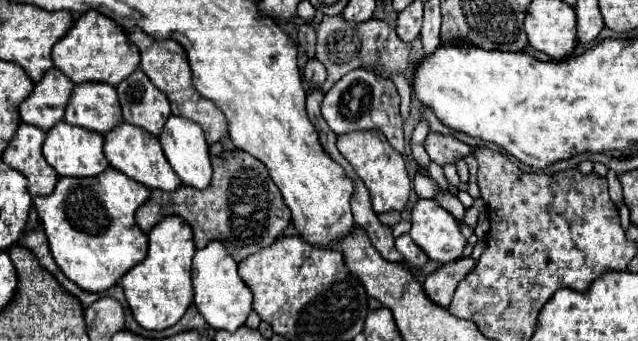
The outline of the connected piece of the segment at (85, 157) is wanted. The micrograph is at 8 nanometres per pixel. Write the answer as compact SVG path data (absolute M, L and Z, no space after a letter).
M66 121L56 123L52 129L46 131L46 141L44 141L44 157L46 161L56 169L58 175L68 175L68 177L94 177L102 173L108 167L108 161L102 153L102 143L104 137L96 131L82 129L76 125L70 125Z

